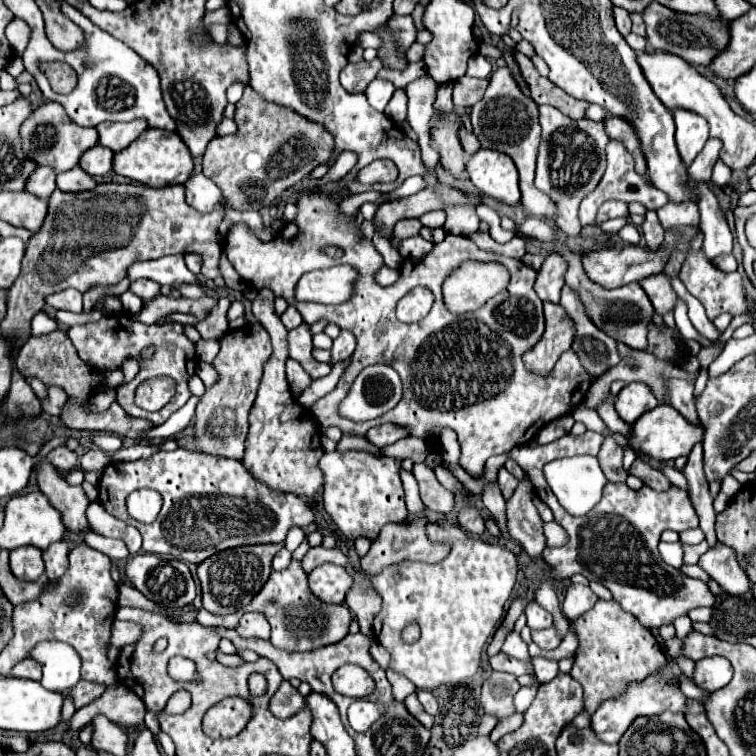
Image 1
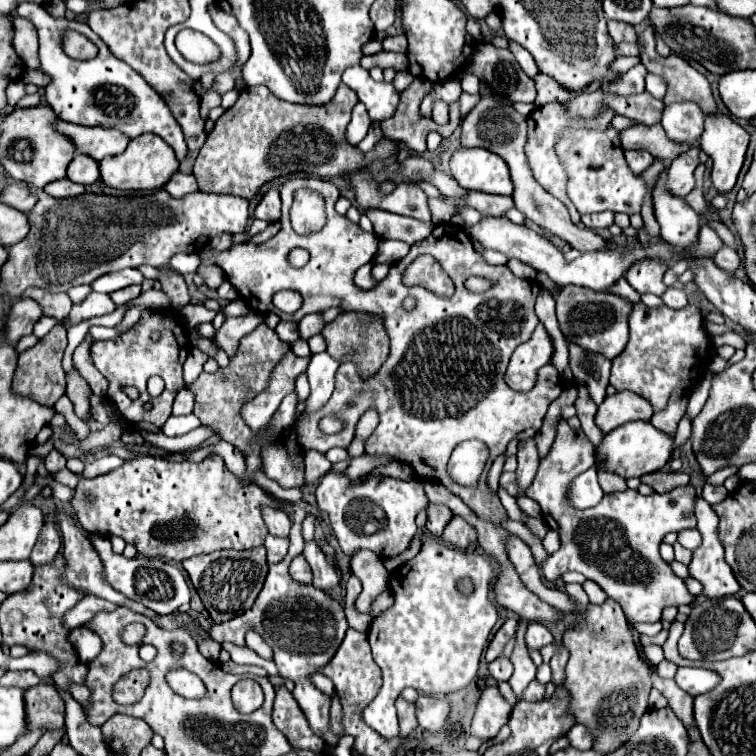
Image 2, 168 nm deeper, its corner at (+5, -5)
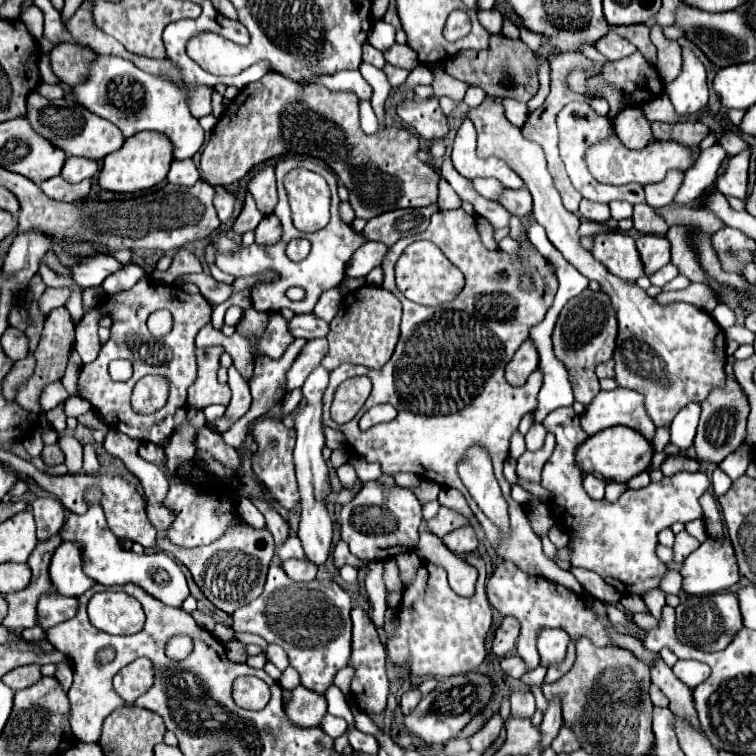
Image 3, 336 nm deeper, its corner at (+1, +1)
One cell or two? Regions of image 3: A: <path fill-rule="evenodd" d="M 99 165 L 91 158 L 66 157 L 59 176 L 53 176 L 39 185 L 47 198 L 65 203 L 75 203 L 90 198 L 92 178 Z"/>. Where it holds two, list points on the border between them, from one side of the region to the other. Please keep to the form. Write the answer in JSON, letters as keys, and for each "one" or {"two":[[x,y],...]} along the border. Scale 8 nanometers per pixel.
{"A":{"two":[[59,176],[61,175],[70,182],[82,181],[88,177],[91,179]]}}

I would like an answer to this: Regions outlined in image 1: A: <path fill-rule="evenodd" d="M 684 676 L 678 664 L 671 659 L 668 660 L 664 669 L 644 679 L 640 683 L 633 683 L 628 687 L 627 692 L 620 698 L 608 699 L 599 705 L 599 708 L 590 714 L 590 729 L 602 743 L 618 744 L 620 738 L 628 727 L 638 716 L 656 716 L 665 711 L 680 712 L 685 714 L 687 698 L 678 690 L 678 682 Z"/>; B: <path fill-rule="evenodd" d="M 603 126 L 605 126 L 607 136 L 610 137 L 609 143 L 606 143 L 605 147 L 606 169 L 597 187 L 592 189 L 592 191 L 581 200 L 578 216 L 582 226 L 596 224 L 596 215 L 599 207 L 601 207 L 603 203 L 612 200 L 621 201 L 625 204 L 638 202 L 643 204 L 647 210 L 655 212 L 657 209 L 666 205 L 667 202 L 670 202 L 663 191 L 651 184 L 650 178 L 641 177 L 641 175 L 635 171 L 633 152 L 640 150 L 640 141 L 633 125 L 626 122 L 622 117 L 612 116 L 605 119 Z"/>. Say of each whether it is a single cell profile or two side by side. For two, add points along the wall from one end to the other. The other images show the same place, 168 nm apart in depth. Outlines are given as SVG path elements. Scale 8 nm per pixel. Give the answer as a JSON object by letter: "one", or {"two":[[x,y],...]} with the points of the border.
{"A":"one","B":{"two":[[610,139],[618,139],[632,154]]}}

